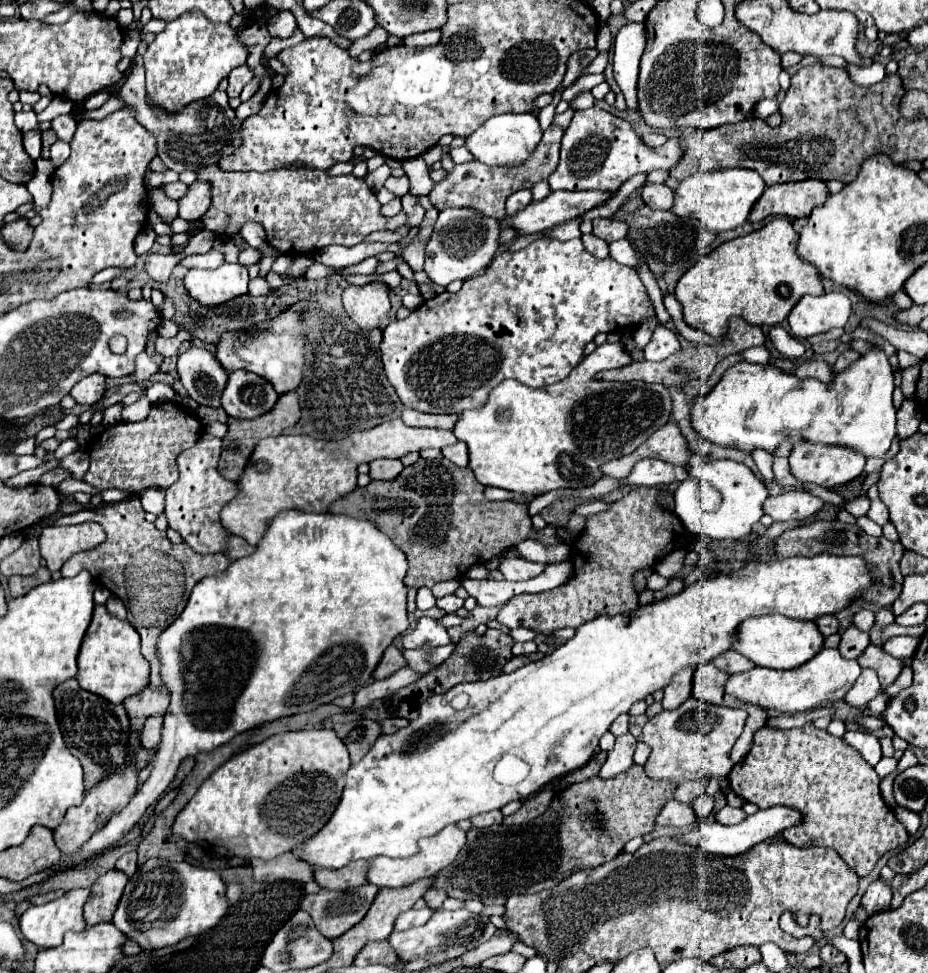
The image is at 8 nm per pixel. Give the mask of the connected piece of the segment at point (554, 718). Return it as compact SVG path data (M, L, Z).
M820 554L814 558L804 558L804 556L796 556L796 558L786 558L786 560L772 560L772 562L760 562L760 564L748 564L746 568L738 570L738 572L730 572L730 574L720 574L716 578L704 578L694 582L692 586L684 588L680 594L672 596L670 600L660 600L658 604L650 604L650 606L640 606L638 610L630 612L630 614L618 614L618 616L598 616L586 624L582 624L576 630L576 636L572 640L568 640L566 644L562 644L560 648L556 648L552 654L544 656L538 662L532 662L528 666L522 666L520 670L512 672L512 674L500 674L498 678L490 678L488 682L462 682L456 684L454 688L450 688L444 694L436 694L432 698L428 698L419 706L419 716L413 721L410 721L406 728L400 728L394 734L382 734L374 746L370 748L370 752L356 764L350 766L350 770L346 772L346 786L342 792L342 800L334 812L334 816L330 818L330 824L326 824L326 828L322 828L322 832L318 832L318 836L314 836L314 840L306 842L302 848L298 848L298 856L310 864L316 866L326 866L326 868L342 868L352 860L370 860L374 856L390 856L390 858L406 858L412 856L418 850L418 840L426 838L426 836L434 836L436 832L440 832L444 826L448 824L456 824L458 820L482 814L482 812L490 812L490 810L498 810L504 804L508 804L510 800L526 800L528 796L540 792L546 784L550 784L554 778L566 776L578 768L582 768L584 764L588 764L588 760L594 756L594 752L598 750L598 740L600 736L610 728L610 724L616 720L618 714L624 714L630 710L630 706L636 700L646 698L648 694L652 694L658 688L664 688L672 676L686 668L686 666L700 666L704 662L710 662L712 658L720 656L722 652L732 648L732 634L736 632L738 624L750 616L764 616L764 614L784 614L790 618L802 618L802 620L814 620L818 616L824 614L832 614L842 610L844 606L848 606L854 596L868 588L872 584L872 576L868 566L864 564L864 560L860 556L830 556L830 554Z

